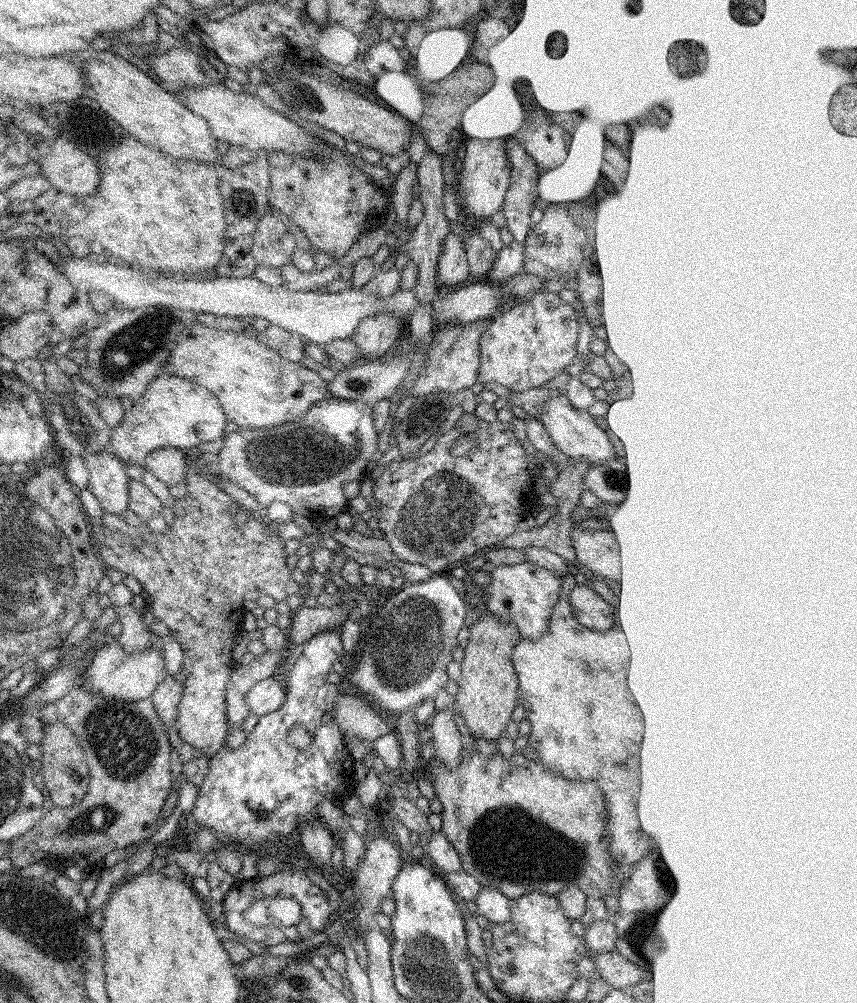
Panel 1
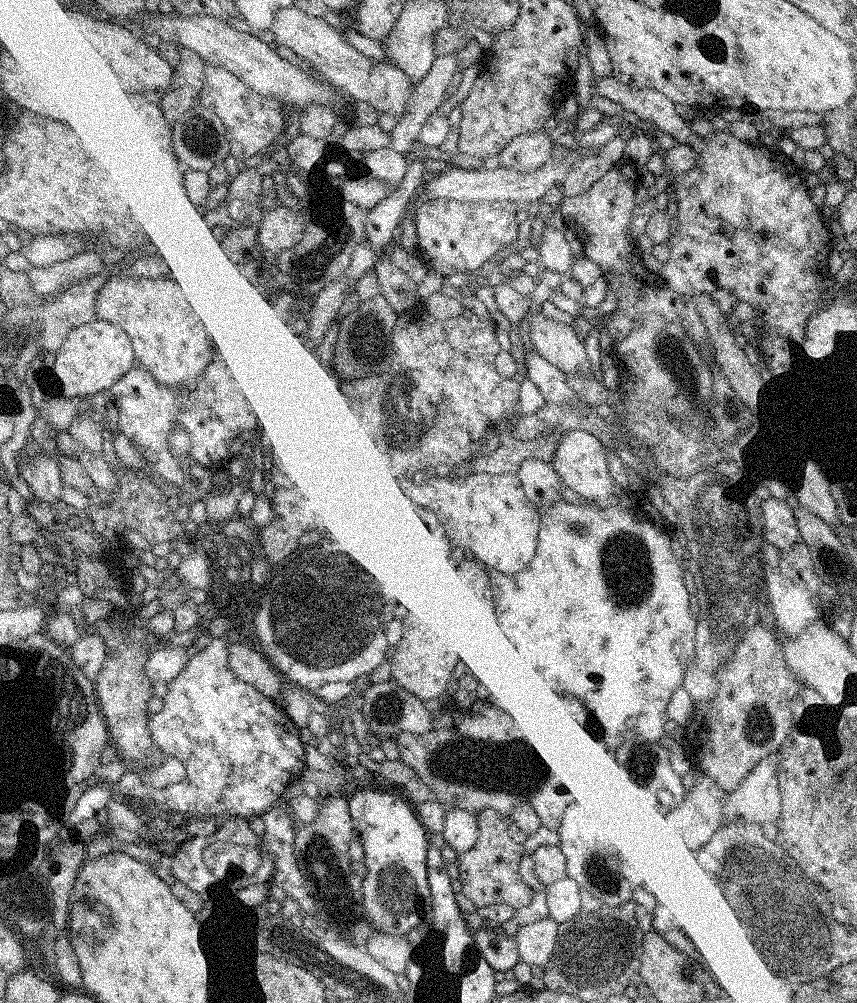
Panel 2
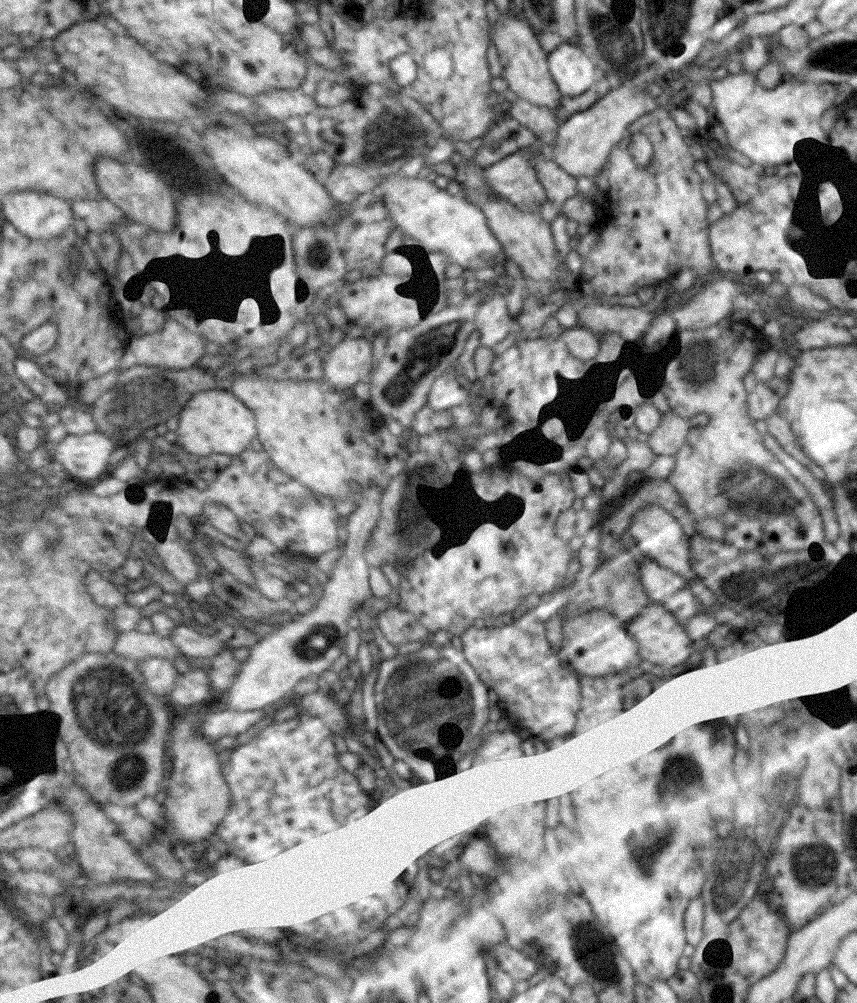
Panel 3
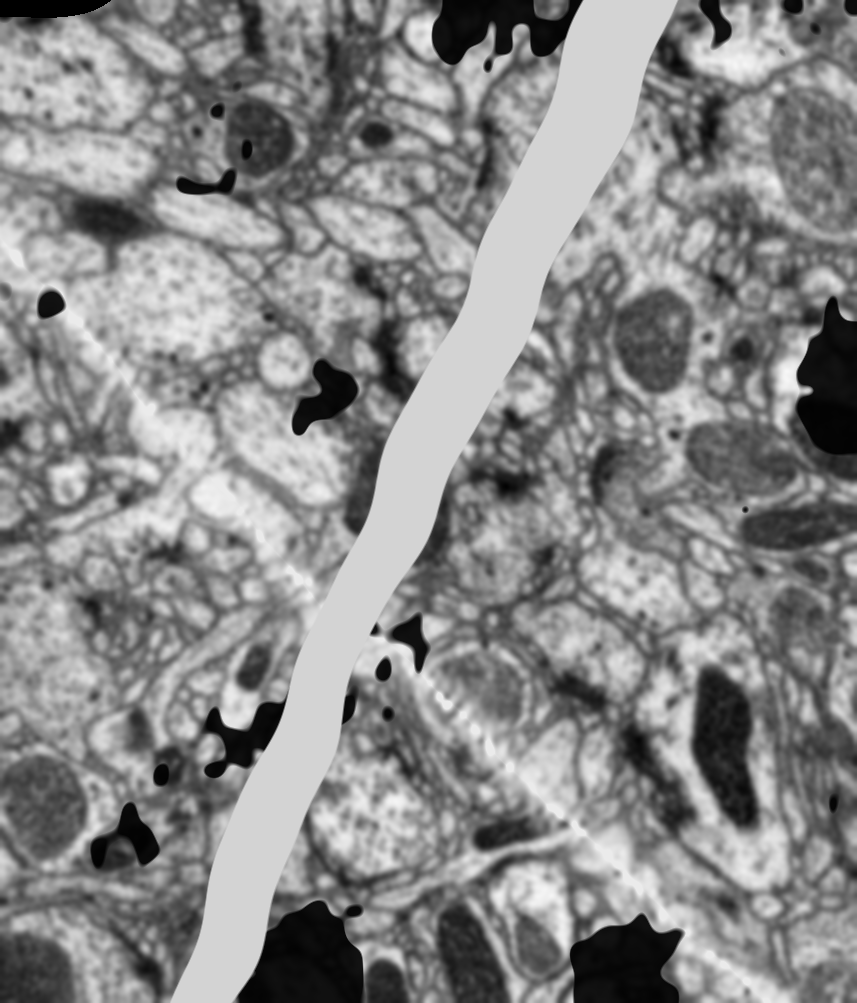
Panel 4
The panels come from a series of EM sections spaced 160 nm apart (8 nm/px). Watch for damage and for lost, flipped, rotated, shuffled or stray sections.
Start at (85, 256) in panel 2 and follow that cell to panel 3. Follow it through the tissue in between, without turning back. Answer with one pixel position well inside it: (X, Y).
(173, 348)

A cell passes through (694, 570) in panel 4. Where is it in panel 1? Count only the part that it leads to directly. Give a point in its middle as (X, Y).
(607, 553)

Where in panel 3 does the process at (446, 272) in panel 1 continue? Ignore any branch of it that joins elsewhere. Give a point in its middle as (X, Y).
(492, 318)

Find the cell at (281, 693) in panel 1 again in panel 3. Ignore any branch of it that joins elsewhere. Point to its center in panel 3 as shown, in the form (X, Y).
(221, 723)

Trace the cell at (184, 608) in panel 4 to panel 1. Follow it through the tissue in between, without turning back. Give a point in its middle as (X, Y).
(106, 481)

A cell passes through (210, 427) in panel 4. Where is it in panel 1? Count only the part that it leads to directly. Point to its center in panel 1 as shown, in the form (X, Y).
(180, 412)

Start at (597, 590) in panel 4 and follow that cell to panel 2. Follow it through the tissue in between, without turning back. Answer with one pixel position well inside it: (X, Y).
(540, 482)

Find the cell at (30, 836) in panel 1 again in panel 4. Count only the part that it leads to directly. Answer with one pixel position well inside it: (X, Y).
(131, 740)

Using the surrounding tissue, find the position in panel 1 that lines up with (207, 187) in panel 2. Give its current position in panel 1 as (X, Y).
(282, 298)

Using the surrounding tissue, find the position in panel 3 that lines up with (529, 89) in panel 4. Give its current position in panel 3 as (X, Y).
(653, 154)

